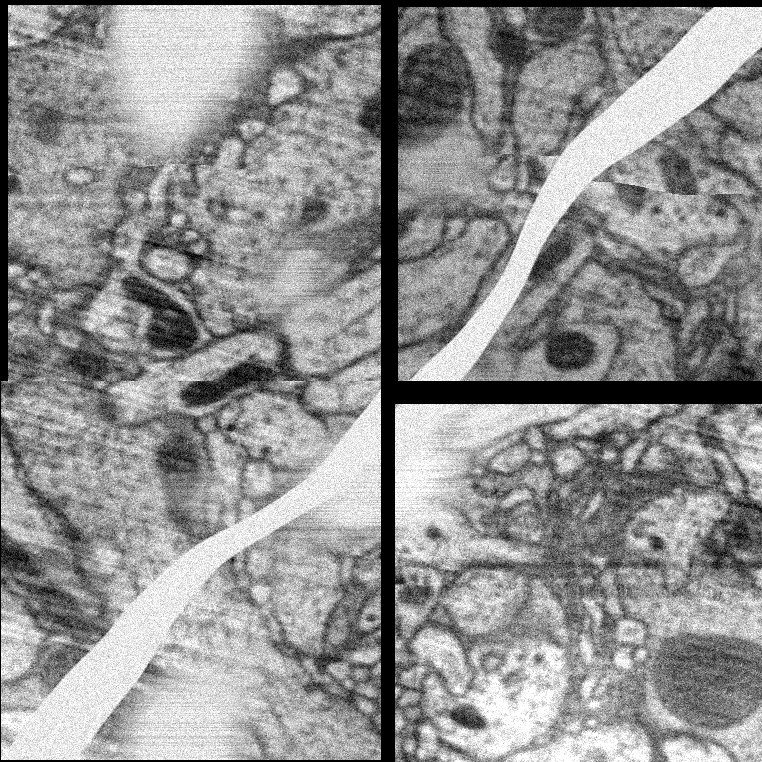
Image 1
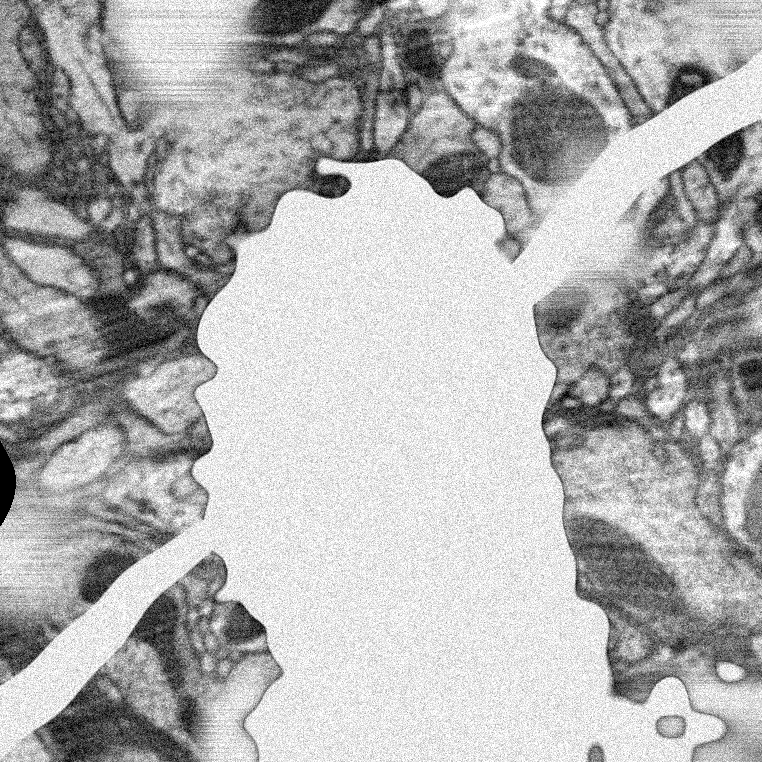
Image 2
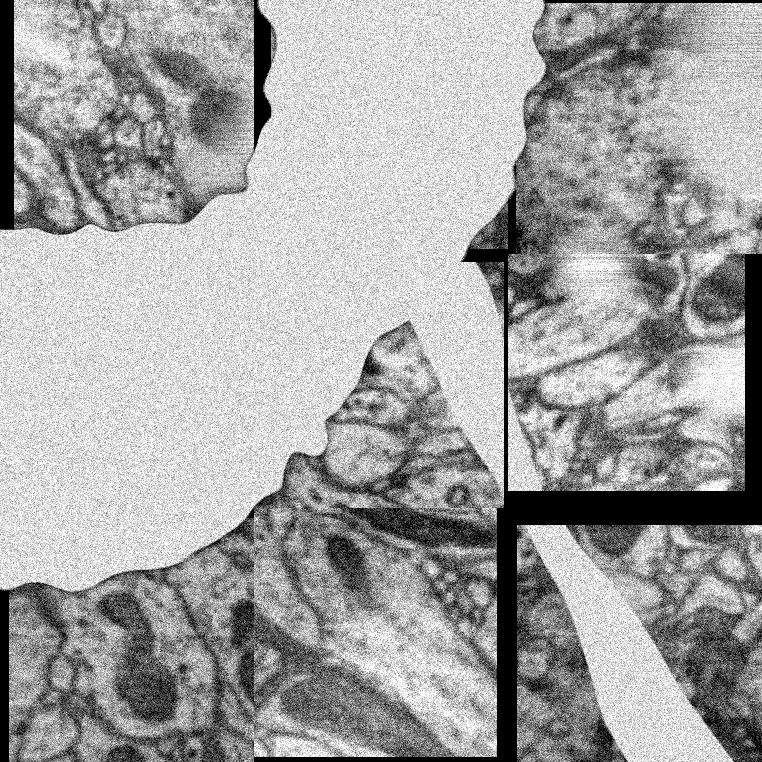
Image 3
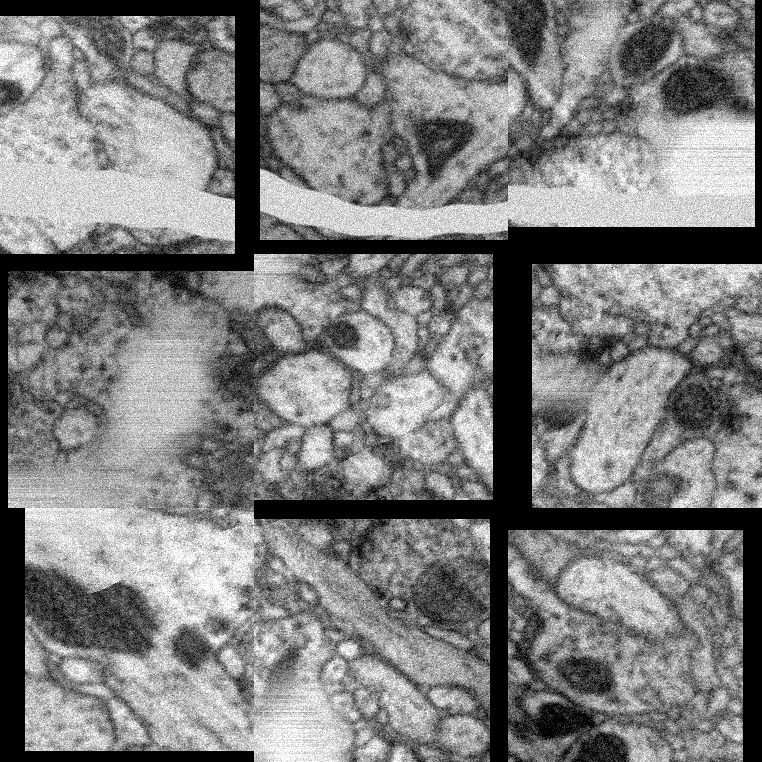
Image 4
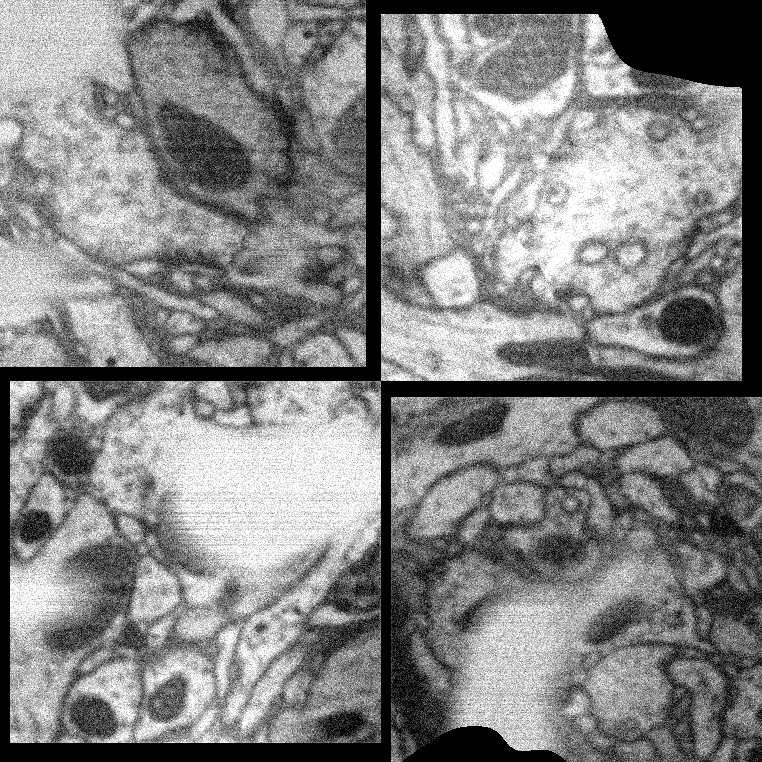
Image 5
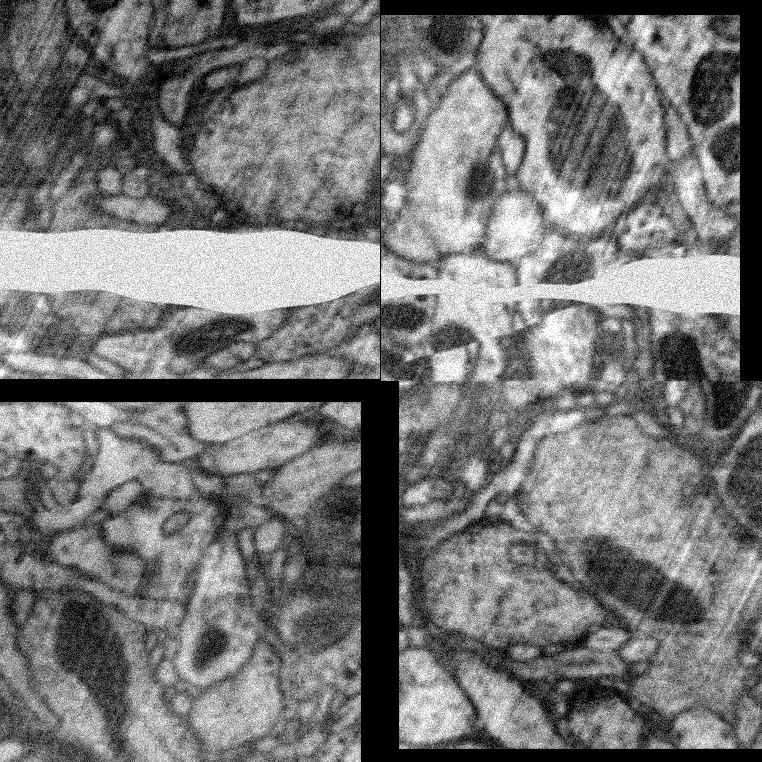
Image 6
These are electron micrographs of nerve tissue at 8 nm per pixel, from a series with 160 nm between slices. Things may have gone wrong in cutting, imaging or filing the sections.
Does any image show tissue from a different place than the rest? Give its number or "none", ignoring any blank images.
4

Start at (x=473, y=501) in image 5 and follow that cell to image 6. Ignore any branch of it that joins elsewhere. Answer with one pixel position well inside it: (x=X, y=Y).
(x=124, y=467)

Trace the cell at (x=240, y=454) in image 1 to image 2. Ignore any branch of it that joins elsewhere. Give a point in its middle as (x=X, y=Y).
(x=142, y=489)

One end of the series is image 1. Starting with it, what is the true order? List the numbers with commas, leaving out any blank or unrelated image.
1, 3, 6, 2, 5

